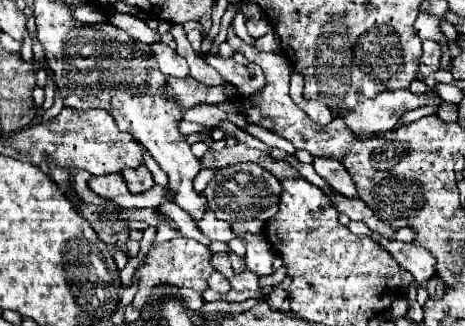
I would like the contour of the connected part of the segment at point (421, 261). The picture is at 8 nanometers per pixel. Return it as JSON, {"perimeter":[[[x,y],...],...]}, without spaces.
{"perimeter":[[[372,235],[376,241],[380,241],[382,245],[390,247],[388,251],[392,255],[398,257],[400,265],[412,273],[413,279],[408,287],[406,298],[408,303],[412,303],[416,300],[416,286],[424,285],[430,277],[436,275],[436,259],[432,259],[430,251],[426,251],[422,245],[412,245],[412,243],[400,243],[400,241],[386,241],[384,237],[380,235]]]}

